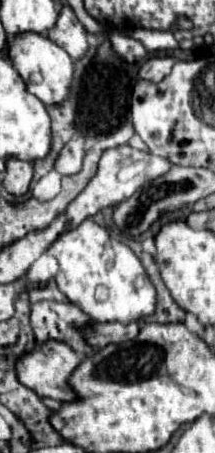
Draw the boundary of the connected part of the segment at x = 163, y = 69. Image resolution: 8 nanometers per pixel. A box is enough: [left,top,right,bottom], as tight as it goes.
[139,57,175,83]

